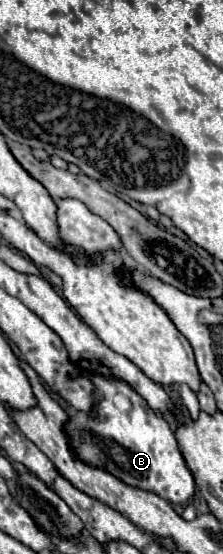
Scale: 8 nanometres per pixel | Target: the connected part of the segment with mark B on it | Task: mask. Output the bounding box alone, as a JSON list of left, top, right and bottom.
[63,370,195,504]

